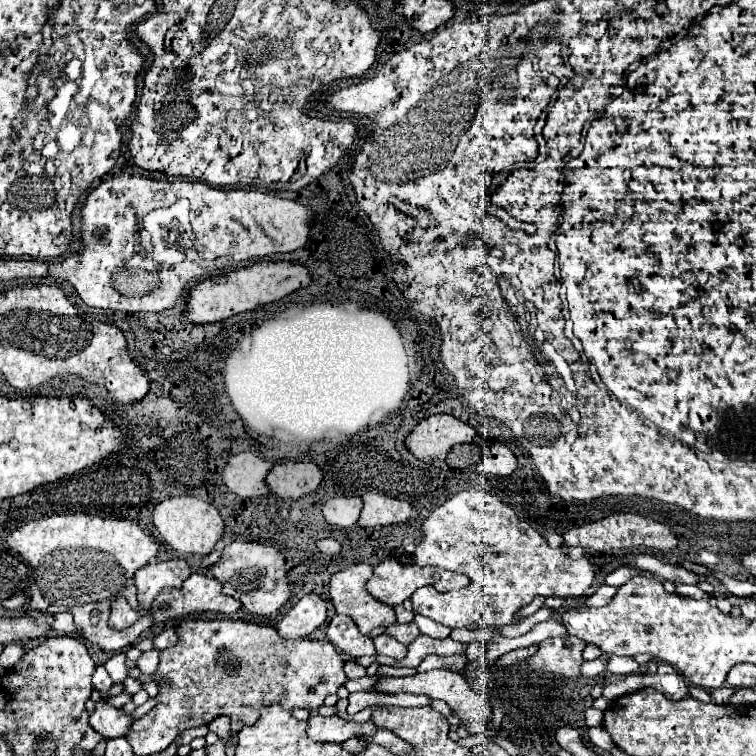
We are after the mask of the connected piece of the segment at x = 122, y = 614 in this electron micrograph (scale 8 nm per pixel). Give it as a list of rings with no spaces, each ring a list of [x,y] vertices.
[[[118,596],[116,600],[112,600],[108,626],[114,630],[124,630],[124,628],[130,628],[140,616],[142,616],[142,612],[134,610],[132,606],[126,604],[126,600],[122,596]]]

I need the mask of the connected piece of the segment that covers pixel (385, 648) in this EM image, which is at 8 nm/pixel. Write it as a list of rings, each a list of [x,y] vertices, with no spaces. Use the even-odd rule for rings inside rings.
[[[382,634],[382,636],[374,638],[374,644],[376,644],[378,654],[390,656],[390,658],[394,658],[394,660],[402,660],[402,658],[406,656],[406,652],[408,652],[404,644],[400,644],[396,638],[392,638],[392,636],[388,636],[388,634]]]

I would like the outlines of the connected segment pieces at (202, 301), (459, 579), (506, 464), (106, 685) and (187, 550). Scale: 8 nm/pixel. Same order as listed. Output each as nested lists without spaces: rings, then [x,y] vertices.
[[[258,262],[258,264],[252,264],[248,268],[232,270],[228,274],[208,278],[208,280],[202,280],[200,284],[196,284],[186,298],[184,316],[186,316],[186,322],[190,322],[190,324],[222,322],[234,314],[254,310],[254,308],[264,306],[268,302],[276,302],[276,300],[296,292],[298,288],[310,284],[310,280],[312,278],[310,278],[308,270],[300,264],[294,264],[294,262]]]
[[[388,558],[384,560],[382,564],[378,564],[374,568],[374,574],[372,578],[368,580],[366,584],[366,590],[380,602],[388,604],[388,606],[398,606],[402,604],[404,600],[408,600],[418,588],[422,586],[434,586],[438,592],[448,592],[448,590],[456,590],[456,588],[464,588],[470,580],[464,576],[464,574],[456,574],[456,572],[446,572],[442,568],[422,568],[422,566],[402,566],[398,564],[394,558]]]
[[[494,442],[490,454],[474,468],[476,474],[496,474],[496,476],[508,476],[514,470],[516,470],[516,456],[502,442]]]
[[[98,666],[98,668],[96,668],[92,676],[92,682],[94,686],[96,686],[96,690],[98,690],[98,692],[102,692],[102,694],[104,694],[104,692],[108,692],[108,690],[110,690],[110,686],[114,684],[114,682],[112,682],[112,678],[108,676],[108,672],[106,672],[106,668],[104,668],[104,666]]]
[[[182,496],[182,498],[168,498],[166,502],[160,502],[154,508],[154,526],[160,532],[160,536],[180,554],[198,554],[198,556],[206,556],[212,552],[214,544],[222,538],[222,530],[224,530],[224,522],[220,518],[220,512],[200,500],[200,498],[192,498],[192,496]]]

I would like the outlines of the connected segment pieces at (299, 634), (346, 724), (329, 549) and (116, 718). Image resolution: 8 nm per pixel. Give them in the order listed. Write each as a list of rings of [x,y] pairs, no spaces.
[[[302,596],[278,622],[276,630],[282,638],[308,638],[318,626],[326,622],[326,604],[320,596]]]
[[[312,716],[308,720],[310,728],[308,728],[308,736],[312,740],[318,742],[336,742],[342,744],[344,740],[350,738],[360,738],[360,736],[372,736],[372,732],[376,732],[376,726],[372,720],[358,724],[352,720],[344,720],[340,716],[332,716],[332,718],[324,718],[324,716]]]
[[[324,538],[324,540],[318,540],[316,542],[316,546],[318,546],[318,550],[322,552],[322,554],[338,554],[340,552],[340,544],[336,542],[336,540],[332,540],[332,538]]]
[[[98,702],[96,710],[90,714],[90,726],[104,738],[120,738],[128,734],[132,718],[120,708],[108,706],[108,702]]]

